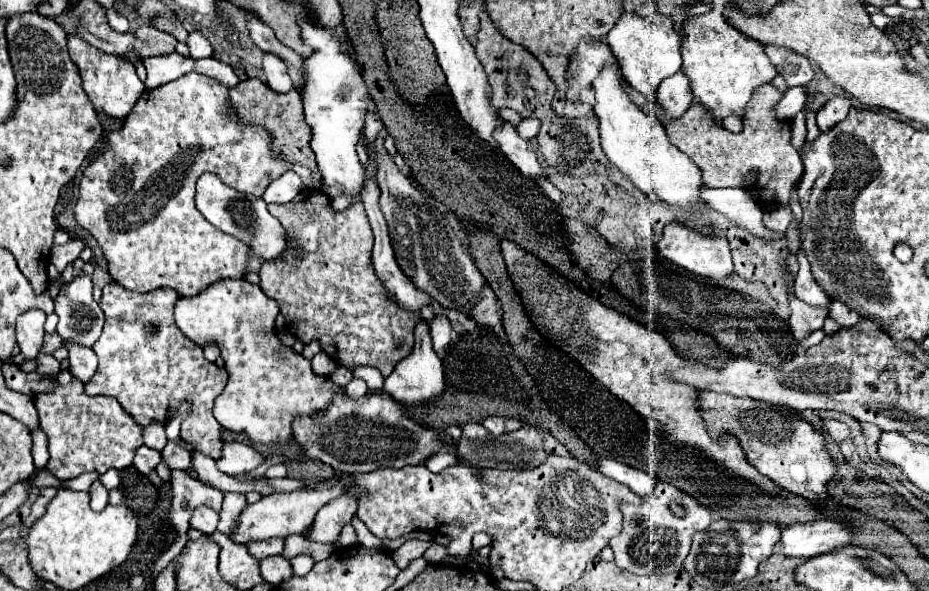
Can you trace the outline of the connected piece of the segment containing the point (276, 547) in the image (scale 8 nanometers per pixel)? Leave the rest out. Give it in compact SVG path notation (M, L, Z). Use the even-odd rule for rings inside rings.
M269 538L269 540L261 540L261 542L251 542L247 548L249 548L249 554L253 558L263 560L263 558L281 554L283 552L283 544L285 544L283 538Z

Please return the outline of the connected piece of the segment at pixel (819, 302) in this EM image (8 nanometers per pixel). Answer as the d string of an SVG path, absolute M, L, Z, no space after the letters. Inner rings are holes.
M797 250L797 258L799 258L799 272L797 272L797 278L795 278L795 296L799 300L811 304L811 306L829 308L831 298L821 290L821 286L811 276L809 262L807 262L803 250Z

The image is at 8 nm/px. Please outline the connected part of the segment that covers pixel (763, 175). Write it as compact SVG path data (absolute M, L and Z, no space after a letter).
M763 86L757 90L747 106L747 120L743 122L741 134L725 130L721 122L715 120L707 108L703 108L703 104L693 104L679 120L667 120L665 130L669 140L701 168L703 182L709 188L741 186L749 170L759 170L759 178L749 192L763 200L775 196L779 206L787 206L789 192L803 174L803 162L791 146L791 120L777 118L775 114L775 104L781 98L783 92L775 86Z

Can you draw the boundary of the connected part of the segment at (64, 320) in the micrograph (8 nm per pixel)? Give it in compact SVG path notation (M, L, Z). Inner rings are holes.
M77 276L55 300L59 316L57 332L63 340L73 340L81 346L93 346L103 330L103 312L93 300L93 282L89 276Z

